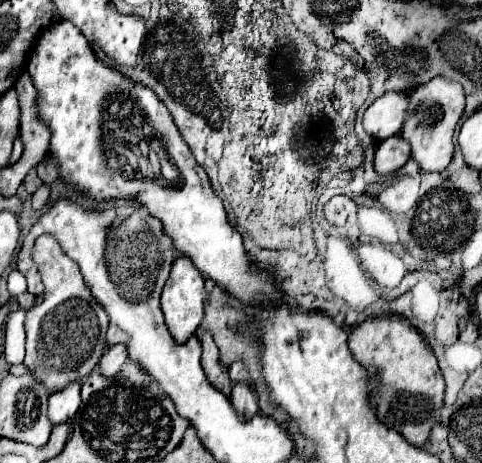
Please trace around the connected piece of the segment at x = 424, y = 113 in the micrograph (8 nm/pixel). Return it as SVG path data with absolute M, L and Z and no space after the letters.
M441 76L421 84L409 94L409 114L401 128L401 136L411 144L411 158L425 172L443 172L453 158L453 132L465 108L465 92L459 82Z

